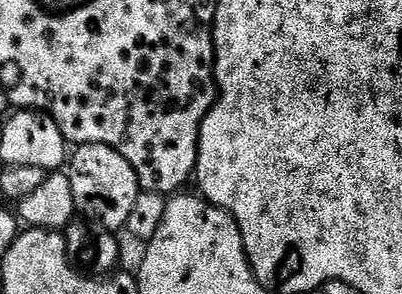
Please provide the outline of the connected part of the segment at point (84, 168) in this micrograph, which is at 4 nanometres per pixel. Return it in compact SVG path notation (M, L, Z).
M101 143L77 146L67 160L66 173L70 177L70 189L74 189L77 212L87 222L101 231L113 233L119 232L119 227L120 230L127 228L134 201L138 201L141 190L134 169L130 169L130 161L126 161L122 153Z

